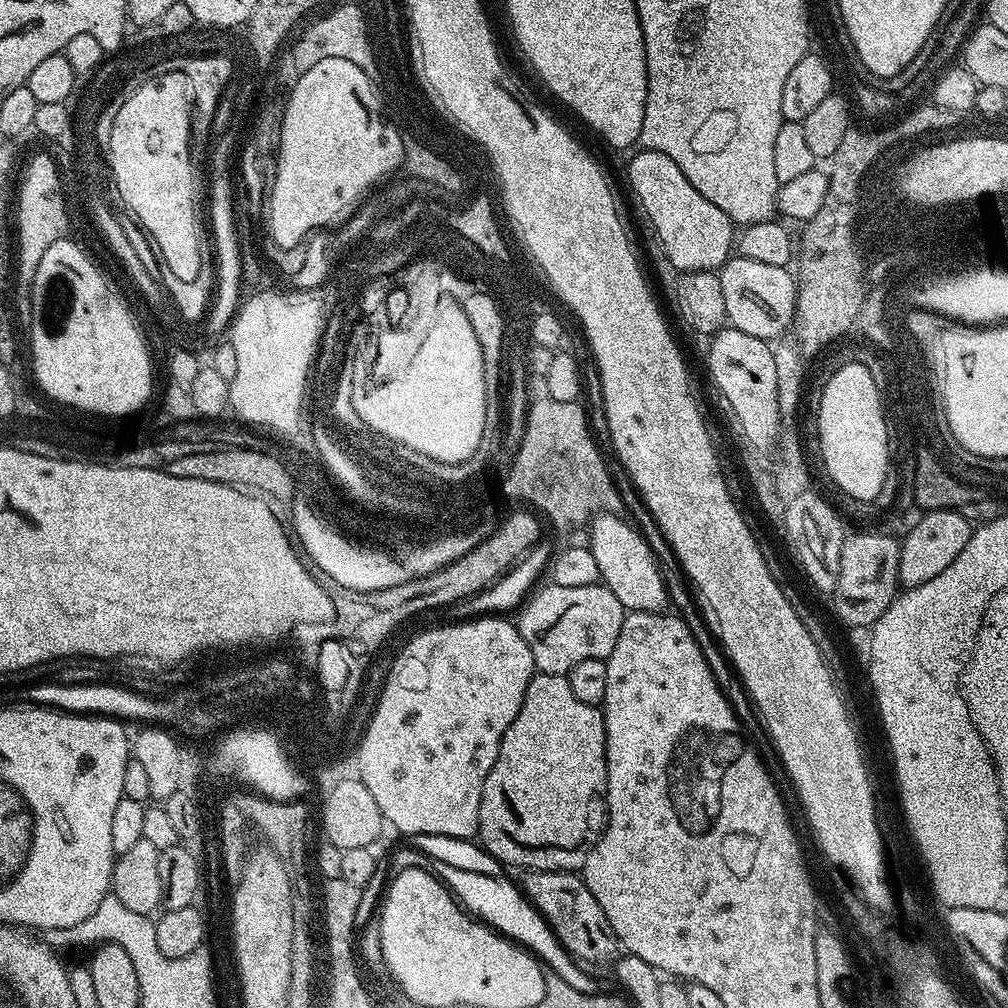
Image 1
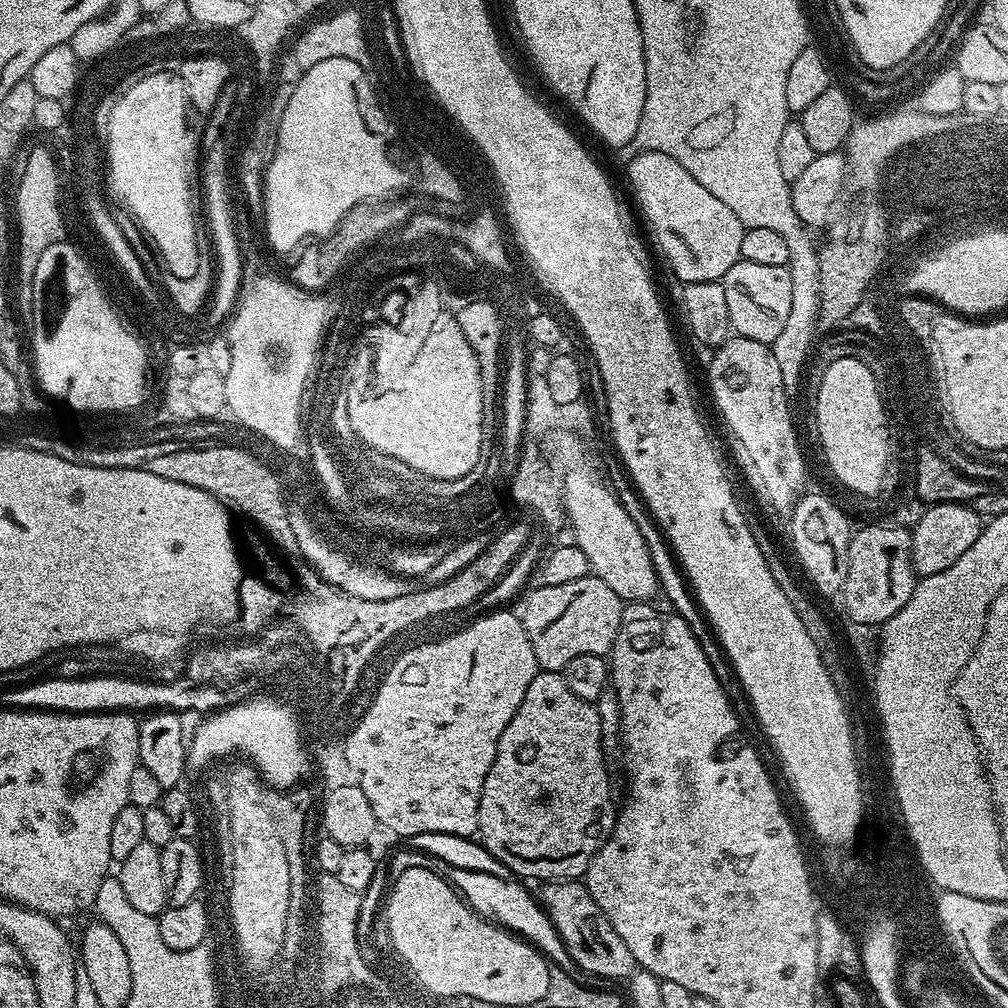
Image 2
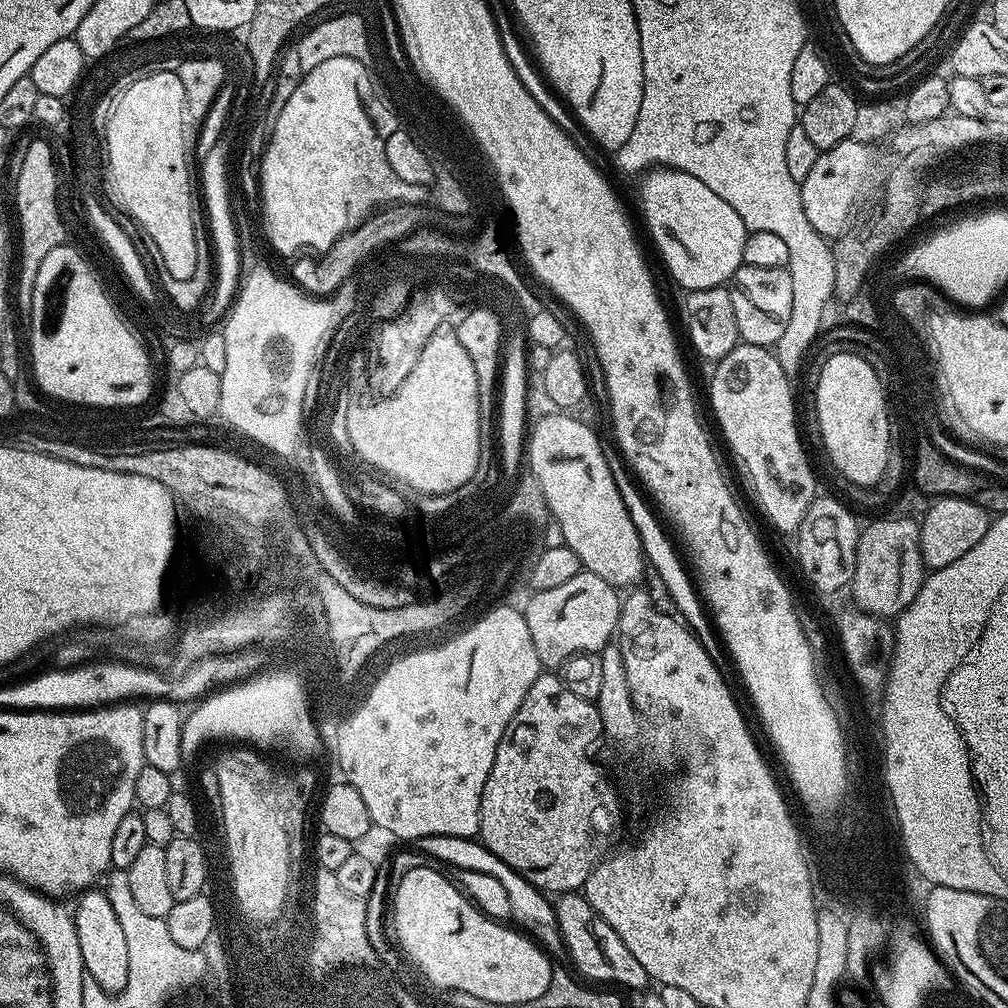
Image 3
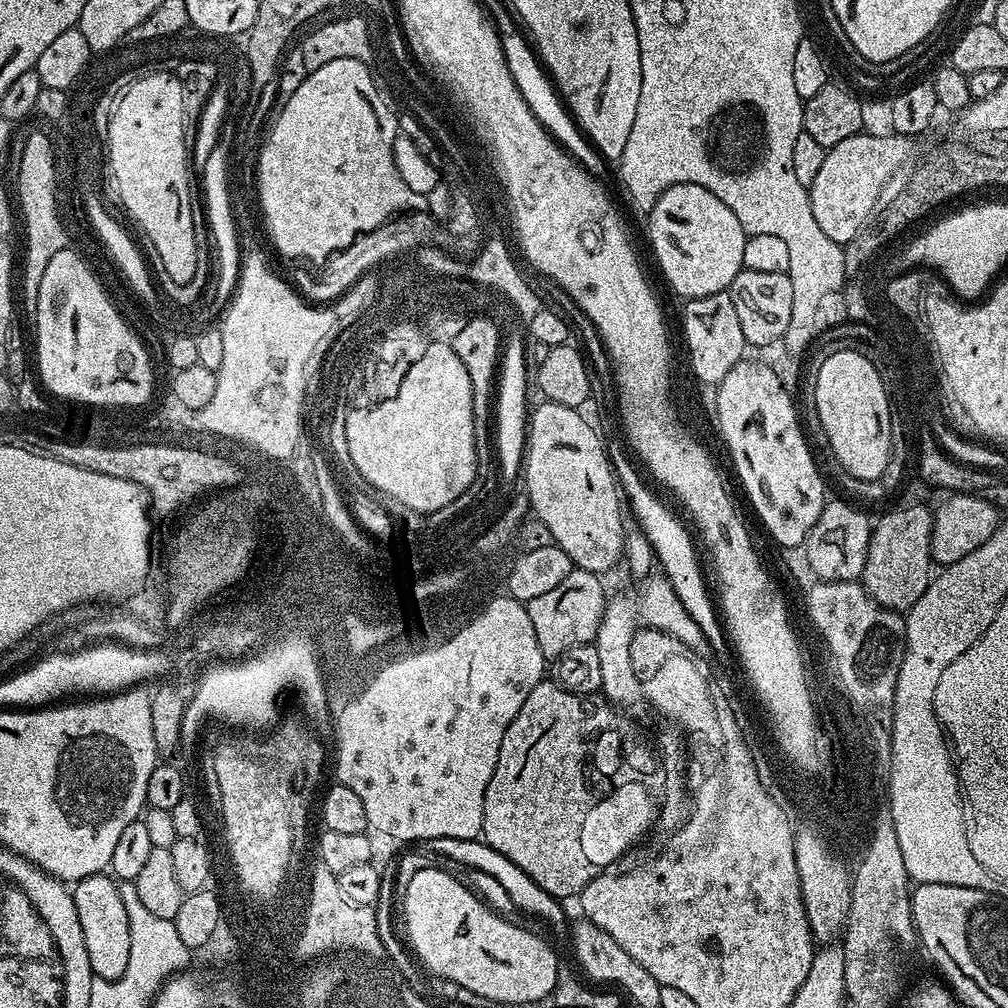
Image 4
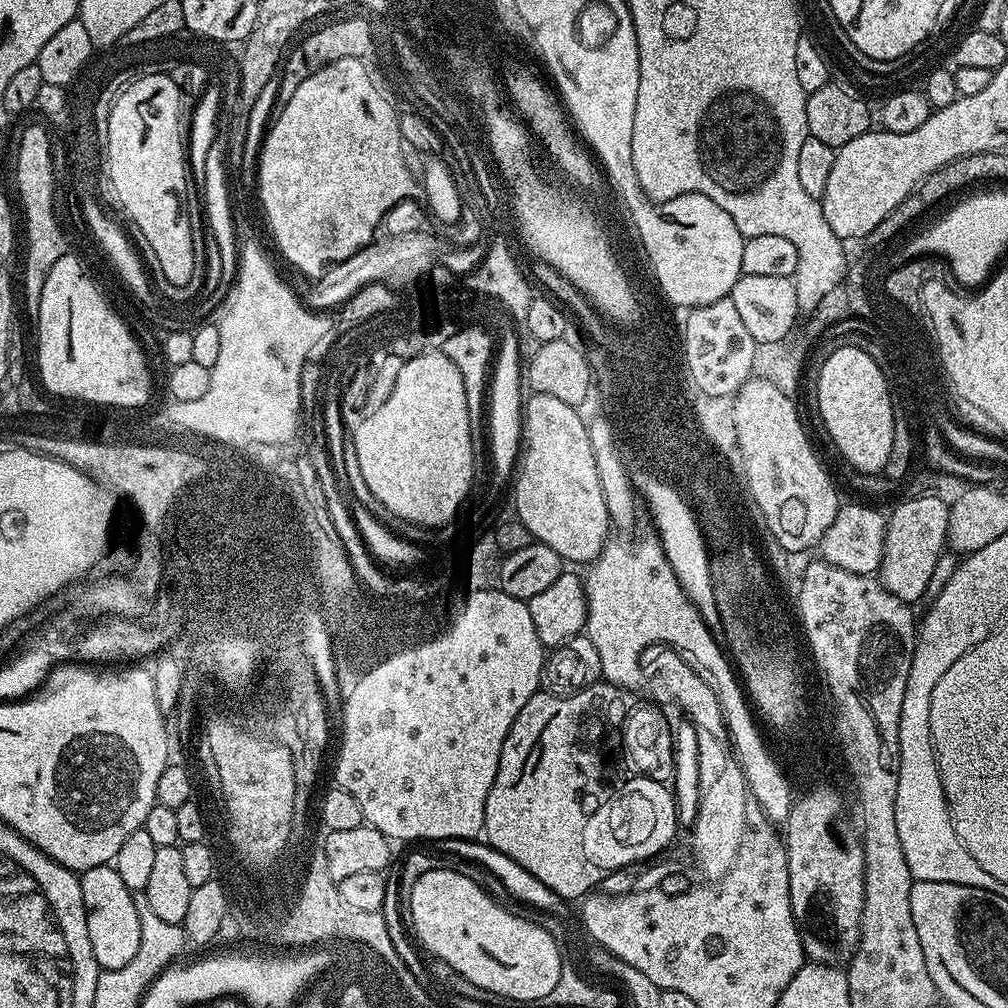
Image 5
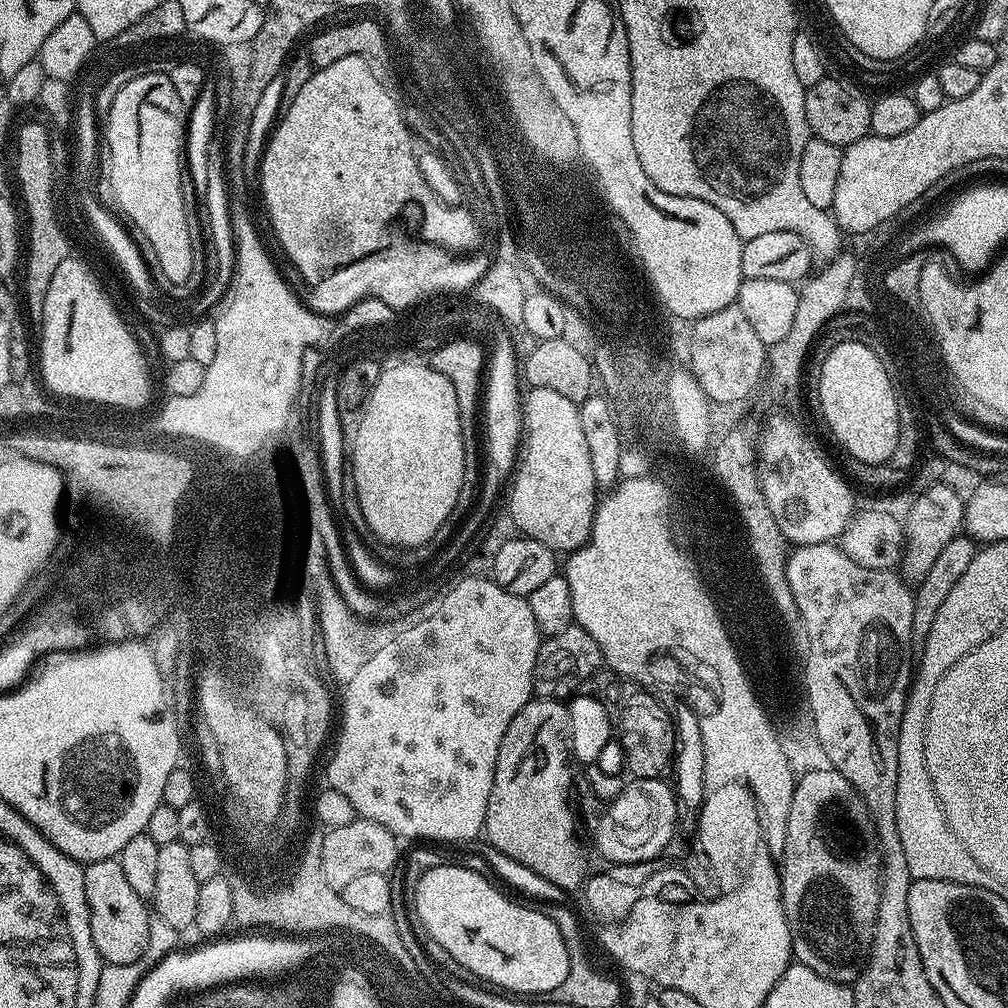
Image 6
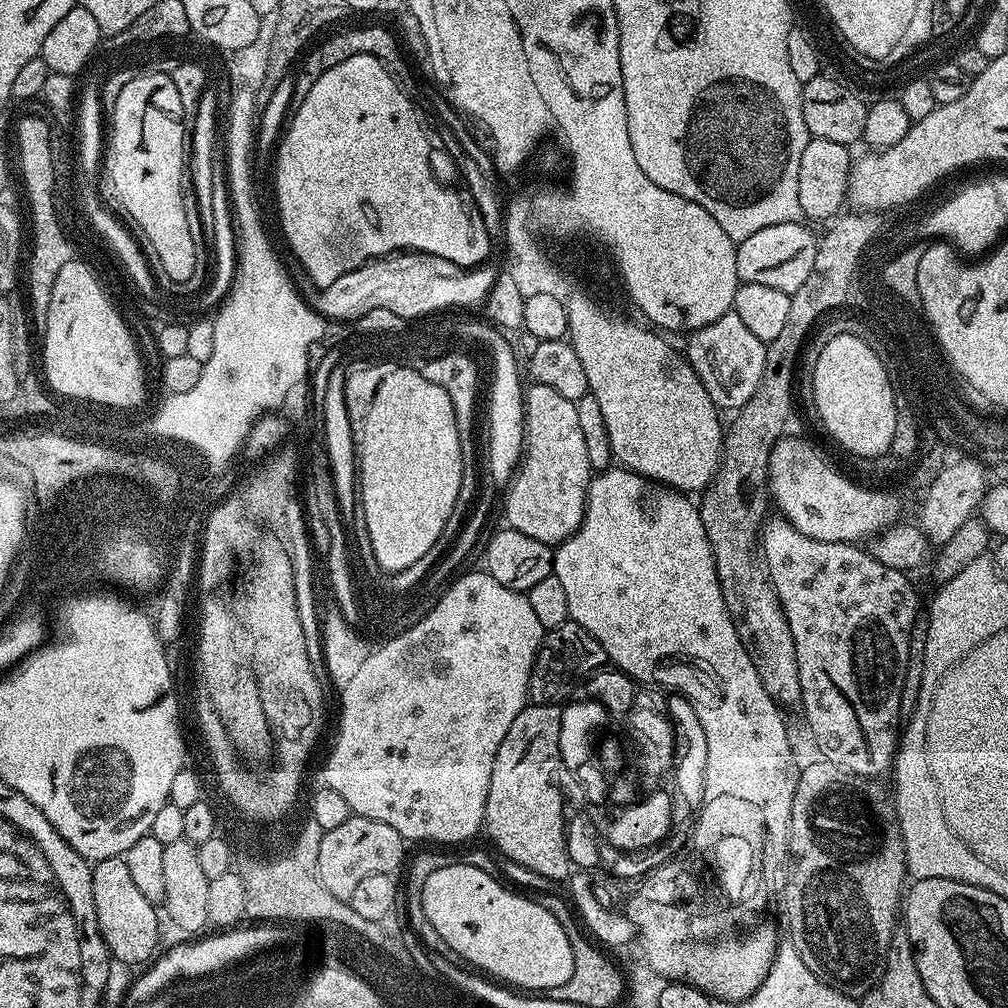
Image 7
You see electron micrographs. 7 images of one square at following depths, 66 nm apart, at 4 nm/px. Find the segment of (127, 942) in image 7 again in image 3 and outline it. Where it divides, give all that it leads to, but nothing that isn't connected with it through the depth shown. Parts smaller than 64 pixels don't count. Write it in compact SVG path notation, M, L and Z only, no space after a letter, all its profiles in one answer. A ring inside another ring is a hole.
M103 890L85 891L77 900L80 901L74 907L74 919L85 973L94 978L102 990L121 992L126 986L126 978L130 978L130 957L126 951L126 938L122 935L118 914L114 914L114 906L110 906L110 898L106 898Z

